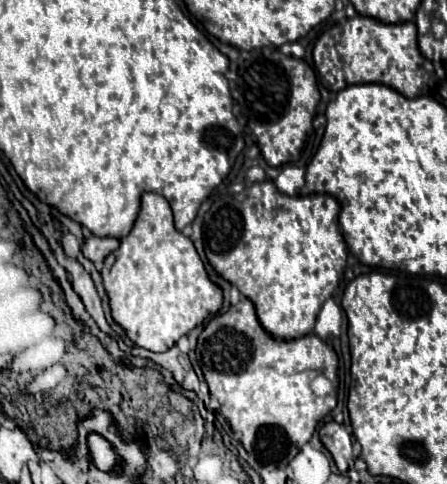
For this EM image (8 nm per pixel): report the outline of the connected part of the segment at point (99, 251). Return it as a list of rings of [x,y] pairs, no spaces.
[[[92,235],[92,237],[88,237],[88,239],[84,241],[82,253],[84,253],[86,259],[90,259],[90,261],[94,261],[94,263],[100,263],[100,261],[104,261],[114,249],[118,249],[118,245],[120,245],[120,241],[114,239],[114,237],[96,237],[96,235]]]

